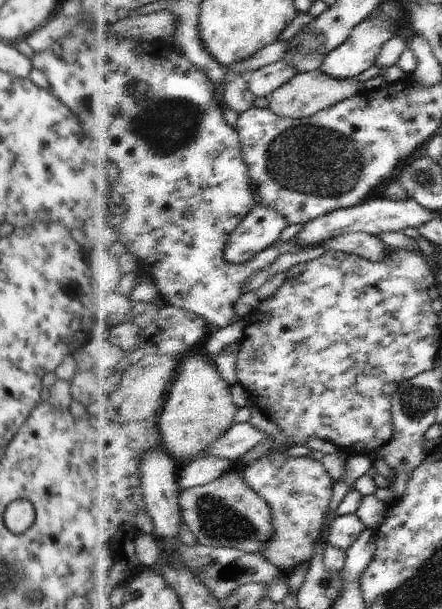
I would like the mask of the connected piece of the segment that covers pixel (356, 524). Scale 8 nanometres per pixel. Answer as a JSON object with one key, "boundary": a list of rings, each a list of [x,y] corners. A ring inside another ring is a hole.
{"boundary":[[[355,512],[343,516],[336,516],[331,521],[327,532],[327,541],[339,549],[350,550],[363,533],[367,531],[368,525],[363,517]]]}

